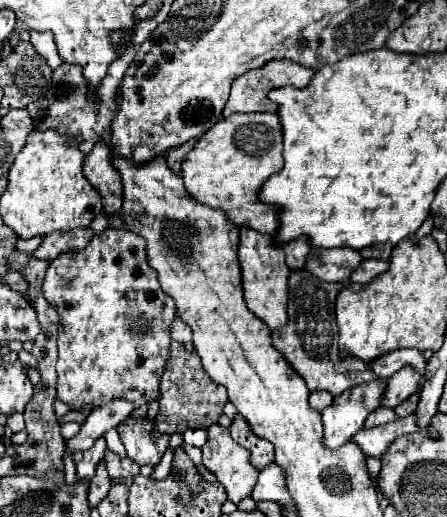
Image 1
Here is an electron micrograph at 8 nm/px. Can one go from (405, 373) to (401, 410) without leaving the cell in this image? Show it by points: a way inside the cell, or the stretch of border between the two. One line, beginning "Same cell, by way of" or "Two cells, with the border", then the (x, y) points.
Two cells, with the border (394, 409), (396, 406), (398, 406), (398, 404), (405, 402), (406, 398), (409, 398), (410, 396), (412, 396), (412, 394), (419, 392)

